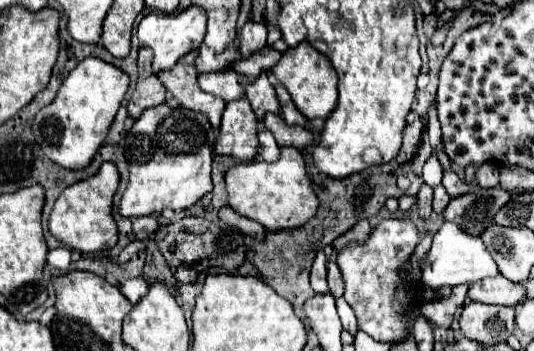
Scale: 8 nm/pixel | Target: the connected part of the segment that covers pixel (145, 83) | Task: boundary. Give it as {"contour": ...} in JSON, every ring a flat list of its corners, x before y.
{"contour":[[141,47,139,51,139,59,137,59,137,65,139,65,139,81,135,85,135,91,131,95,131,101,127,105,129,109,129,115,139,119,141,113,149,107,157,107,165,101,165,85,159,81,157,73,153,73,151,69,151,61,153,61,153,53,151,49,147,47]]}

